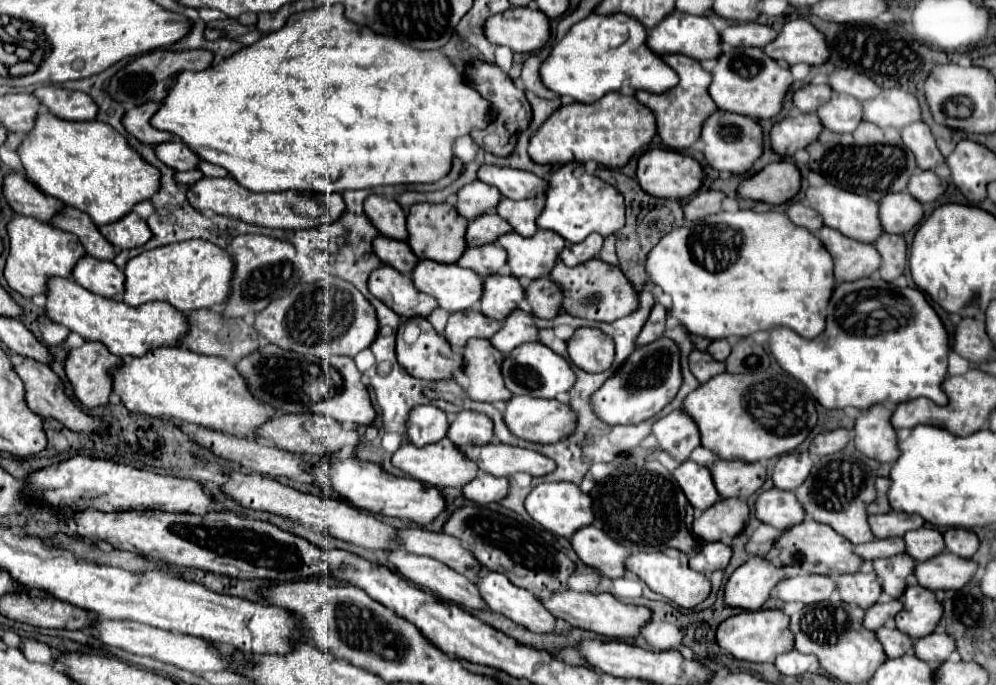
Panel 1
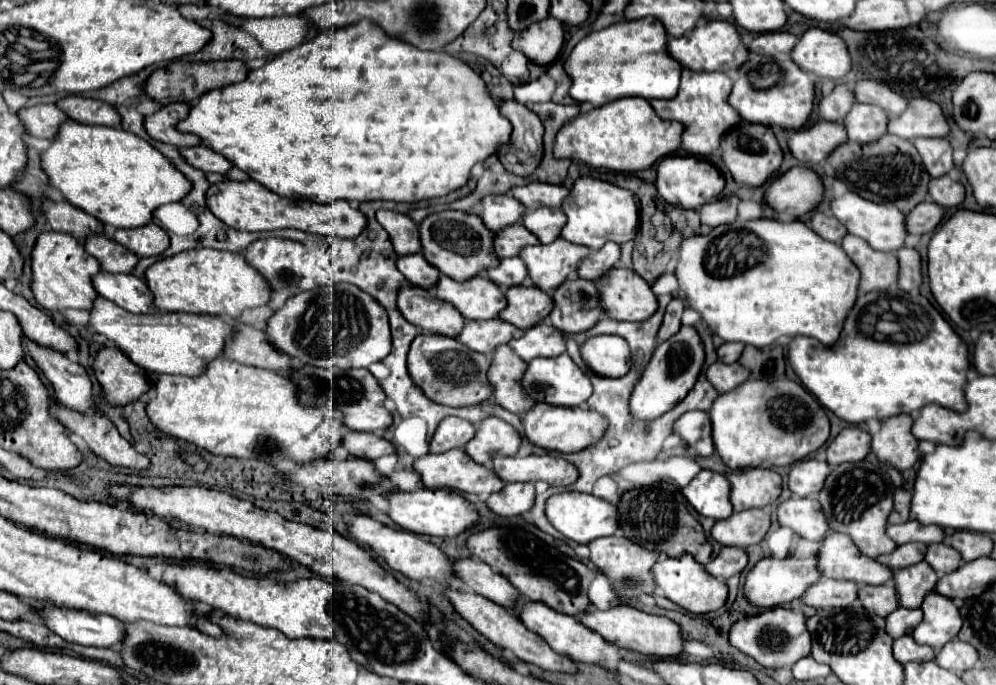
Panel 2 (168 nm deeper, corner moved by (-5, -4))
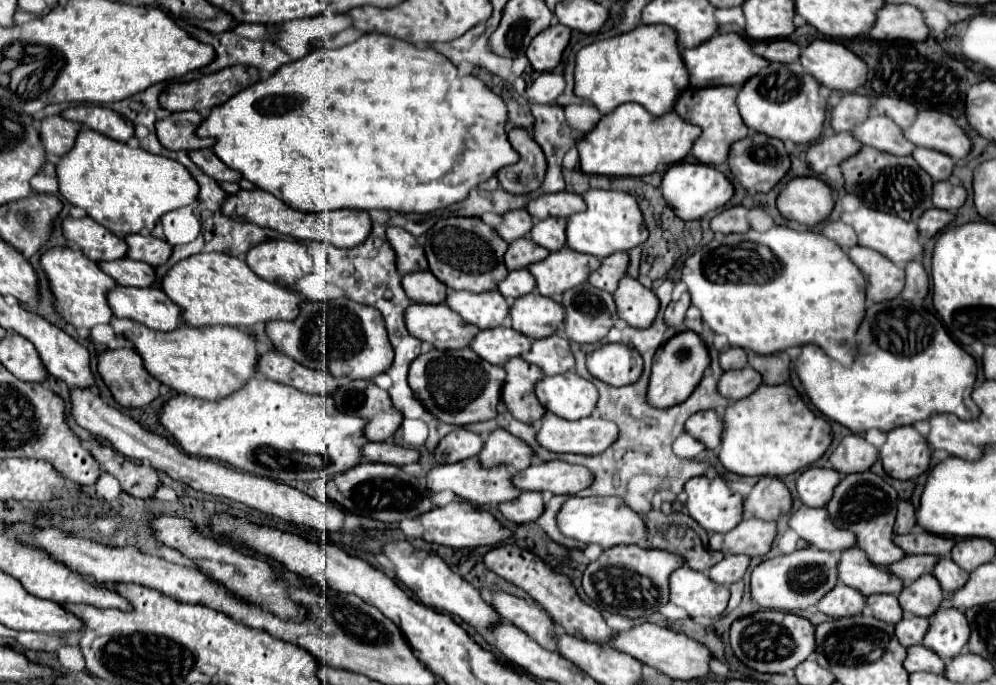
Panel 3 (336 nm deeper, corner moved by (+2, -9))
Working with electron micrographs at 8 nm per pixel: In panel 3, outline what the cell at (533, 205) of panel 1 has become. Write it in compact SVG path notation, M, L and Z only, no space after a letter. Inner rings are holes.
M548 217L544 221L534 223L534 227L530 231L530 237L532 237L534 243L542 245L544 249L558 251L558 249L562 249L566 245L564 229L566 229L566 219Z

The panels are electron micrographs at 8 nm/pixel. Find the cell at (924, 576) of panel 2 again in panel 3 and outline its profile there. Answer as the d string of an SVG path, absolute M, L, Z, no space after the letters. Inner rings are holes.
M922 575L920 579L916 579L914 583L908 583L900 591L898 601L906 613L928 617L940 607L942 597L944 595L942 595L942 589L940 589L940 583L936 581L936 577Z

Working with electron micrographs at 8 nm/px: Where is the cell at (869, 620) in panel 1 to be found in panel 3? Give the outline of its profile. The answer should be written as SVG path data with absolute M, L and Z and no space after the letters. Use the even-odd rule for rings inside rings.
M906 615L906 617L902 617L900 623L896 623L896 637L900 639L900 643L904 647L920 645L926 629L928 629L928 619L926 617Z

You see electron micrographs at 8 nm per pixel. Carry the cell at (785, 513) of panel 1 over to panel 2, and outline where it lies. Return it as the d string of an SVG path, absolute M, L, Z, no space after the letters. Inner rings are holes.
M789 498L777 508L781 526L793 528L807 540L823 540L829 534L829 524L821 504L815 498Z

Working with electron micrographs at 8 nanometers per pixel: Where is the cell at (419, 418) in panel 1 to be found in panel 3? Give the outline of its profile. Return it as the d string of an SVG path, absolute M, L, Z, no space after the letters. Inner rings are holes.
M456 427L452 433L440 439L438 447L434 449L436 463L456 463L468 457L474 457L482 449L482 437L464 429Z

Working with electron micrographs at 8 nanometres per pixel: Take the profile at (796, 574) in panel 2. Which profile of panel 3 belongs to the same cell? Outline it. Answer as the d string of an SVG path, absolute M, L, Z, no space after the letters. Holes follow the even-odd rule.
M816 547L798 549L790 555L780 555L774 559L766 559L752 571L752 601L760 607L776 609L776 611L802 611L816 605L836 583L836 563L838 555L820 551Z

